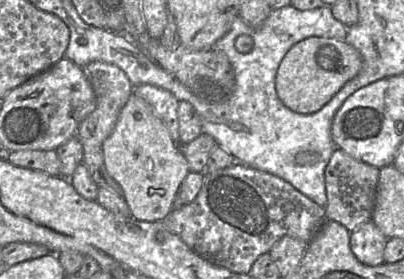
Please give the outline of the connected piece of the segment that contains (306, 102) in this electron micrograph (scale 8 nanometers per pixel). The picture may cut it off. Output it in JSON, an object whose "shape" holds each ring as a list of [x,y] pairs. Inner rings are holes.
{"shape":[[[310,37],[292,46],[277,71],[276,93],[290,110],[300,114],[319,111],[363,66],[360,52],[347,41]]]}

